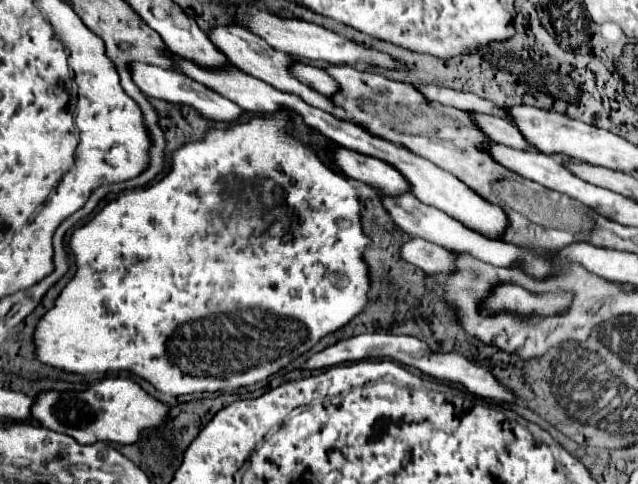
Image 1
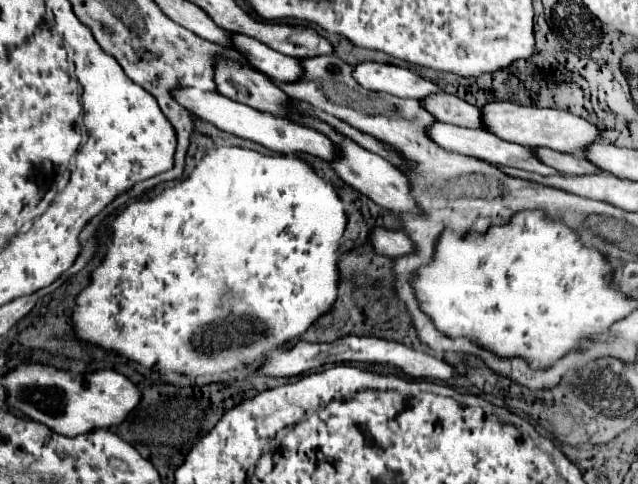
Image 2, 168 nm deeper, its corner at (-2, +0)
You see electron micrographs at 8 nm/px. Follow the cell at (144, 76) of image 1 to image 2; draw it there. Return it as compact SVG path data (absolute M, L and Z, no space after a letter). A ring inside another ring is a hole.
M176 87L172 91L172 97L188 111L192 111L198 119L212 123L214 127L232 133L236 137L242 139L250 139L254 143L260 143L272 151L278 153L308 153L314 157L320 157L324 161L334 161L340 157L340 151L336 147L336 143L326 137L320 131L314 131L312 127L304 127L302 123L290 121L282 115L272 115L266 111L258 111L254 107L248 107L244 103L236 103L232 99L226 99L224 95L220 95L218 91L200 91L196 87Z

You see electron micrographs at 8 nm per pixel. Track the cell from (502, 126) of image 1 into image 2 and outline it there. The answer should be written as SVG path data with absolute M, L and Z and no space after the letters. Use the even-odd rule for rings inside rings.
M448 93L432 95L430 99L424 99L424 107L442 123L452 123L468 129L486 129L482 121L482 109L472 107L460 97Z

